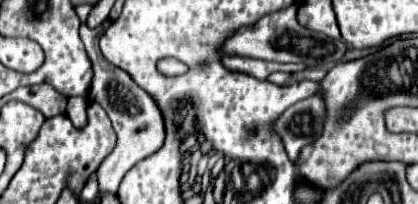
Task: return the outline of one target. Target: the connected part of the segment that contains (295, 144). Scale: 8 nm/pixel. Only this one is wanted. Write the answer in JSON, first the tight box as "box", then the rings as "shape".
{"box":[272,95,324,162],"shape":[[[320,95],[308,97],[288,107],[274,123],[272,131],[282,139],[288,157],[294,162],[300,149],[312,143],[324,127],[324,101]]]}

